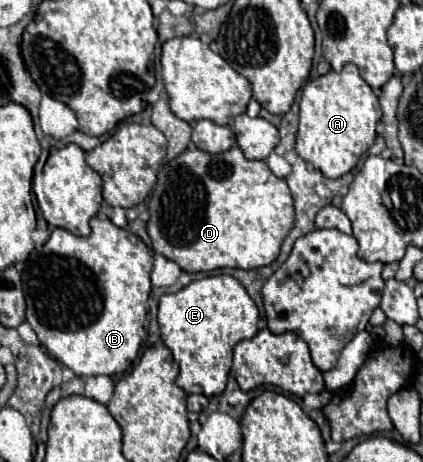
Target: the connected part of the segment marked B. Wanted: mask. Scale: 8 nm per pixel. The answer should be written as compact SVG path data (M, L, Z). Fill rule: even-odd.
M94 216L92 218L92 232L90 236L86 238L80 238L80 236L74 236L72 232L64 230L64 228L54 228L48 242L42 246L42 252L34 258L34 264L28 264L26 272L22 274L22 284L24 284L24 294L26 294L26 320L28 324L32 326L32 330L38 334L38 340L40 344L58 360L62 362L64 366L68 366L76 376L80 378L88 378L88 376L98 376L98 374L106 374L106 376L114 376L114 374L124 374L132 362L136 360L138 356L138 350L140 350L140 344L146 340L146 328L144 328L144 322L146 322L146 302L148 302L148 296L150 296L150 270L152 270L152 254L148 250L148 246L132 232L124 230L124 228L118 228L114 226L108 218L98 218Z

